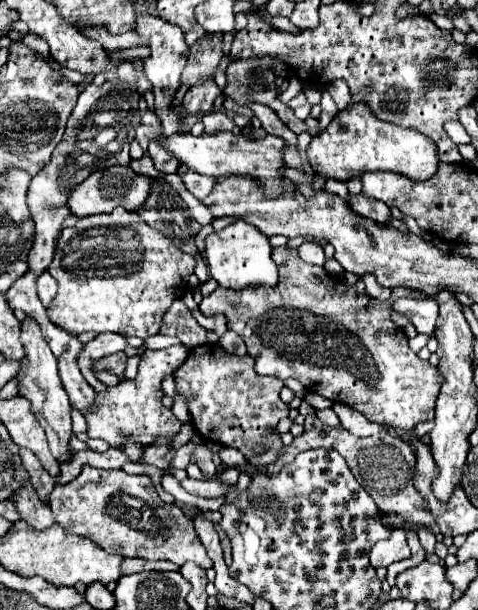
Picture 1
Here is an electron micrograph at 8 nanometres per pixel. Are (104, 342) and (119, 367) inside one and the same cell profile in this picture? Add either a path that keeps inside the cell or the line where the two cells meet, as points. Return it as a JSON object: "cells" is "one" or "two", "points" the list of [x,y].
{"cells":"two","points":[[95,375],[96,364],[100,360],[104,360],[105,357],[113,356],[115,353],[120,353],[121,351],[124,351]]}

